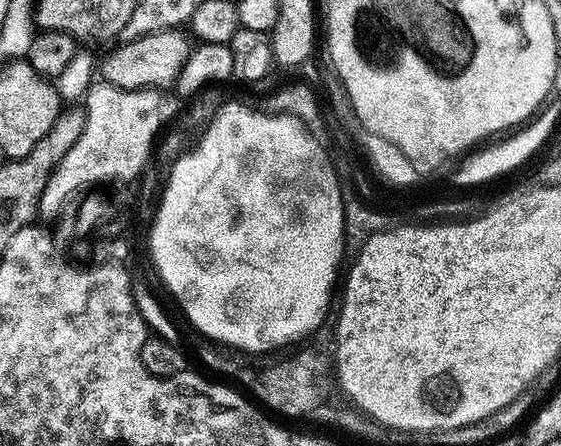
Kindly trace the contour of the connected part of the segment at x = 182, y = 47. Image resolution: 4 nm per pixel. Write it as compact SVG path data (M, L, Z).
M178 29L158 30L139 40L122 43L103 62L99 72L102 79L123 91L138 92L141 88L167 88L176 83L191 53L191 43Z

